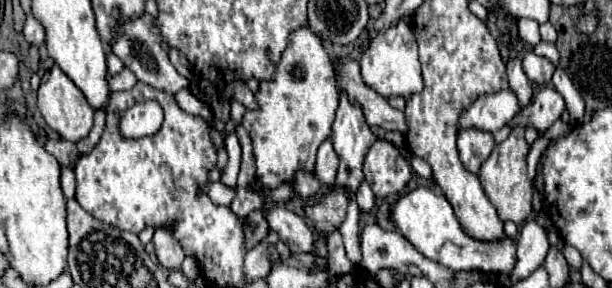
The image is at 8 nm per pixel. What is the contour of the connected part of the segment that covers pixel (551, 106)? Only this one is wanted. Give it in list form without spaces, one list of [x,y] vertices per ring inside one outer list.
[[[546,86],[536,94],[534,102],[530,102],[516,118],[512,118],[508,126],[513,129],[514,126],[532,124],[538,132],[544,132],[550,124],[554,124],[562,116],[564,110],[566,110],[564,98],[552,86]]]

